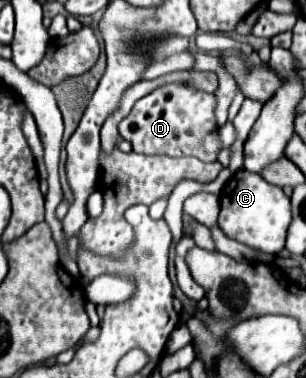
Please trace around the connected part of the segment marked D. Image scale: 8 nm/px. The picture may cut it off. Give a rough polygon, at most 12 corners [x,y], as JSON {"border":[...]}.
{"border":[[164,84],[118,124],[138,154],[222,150],[214,94]]}

